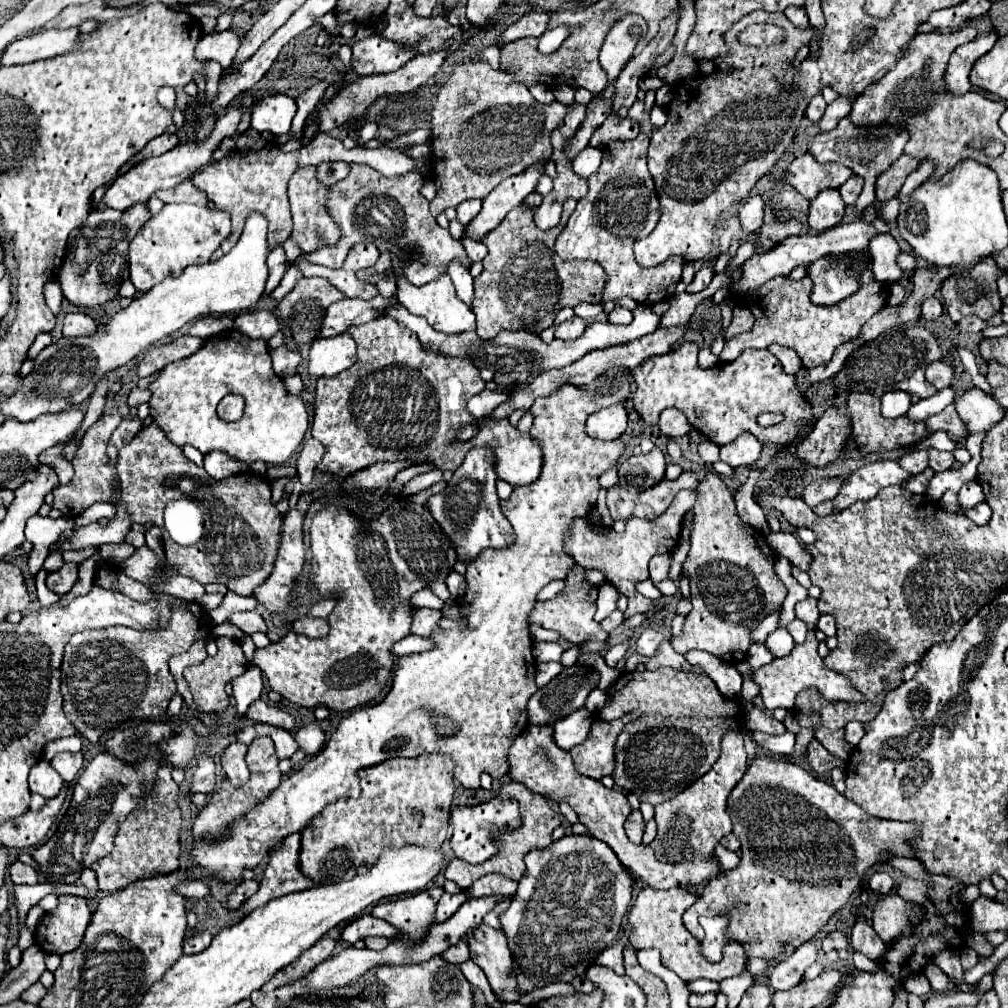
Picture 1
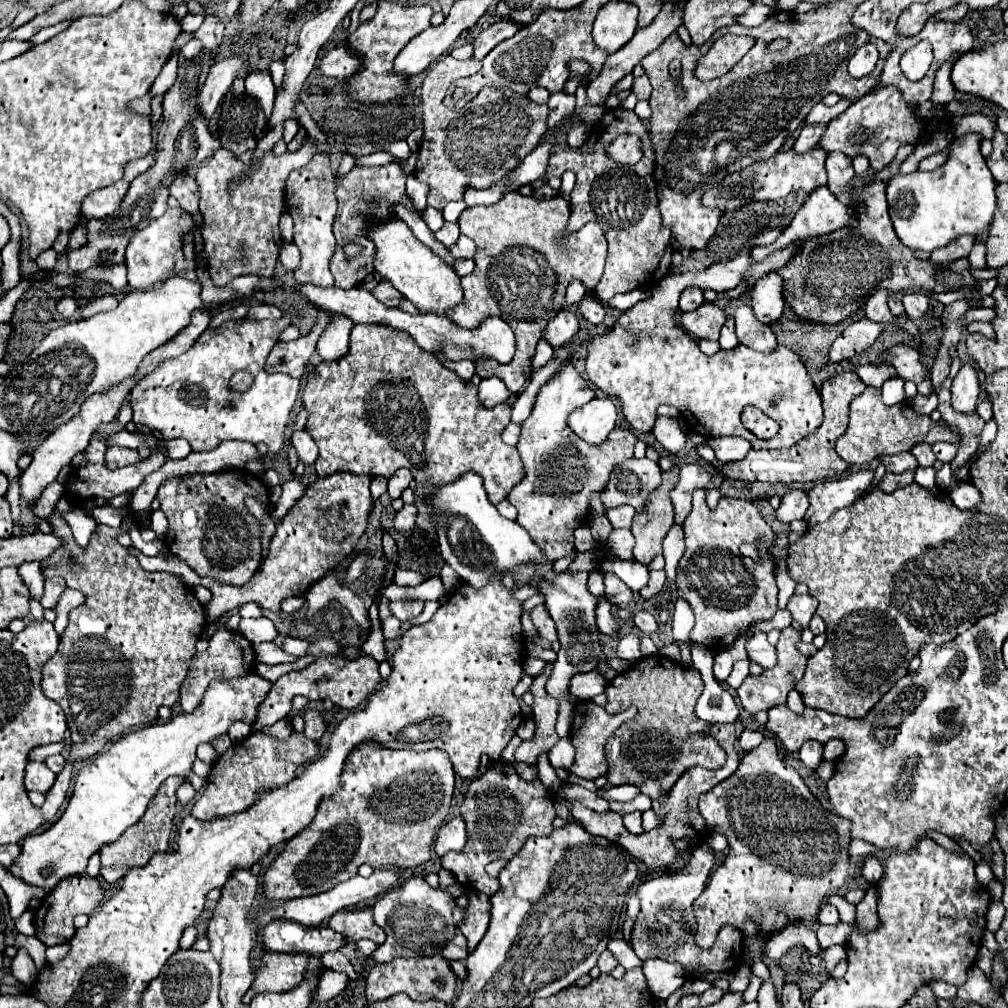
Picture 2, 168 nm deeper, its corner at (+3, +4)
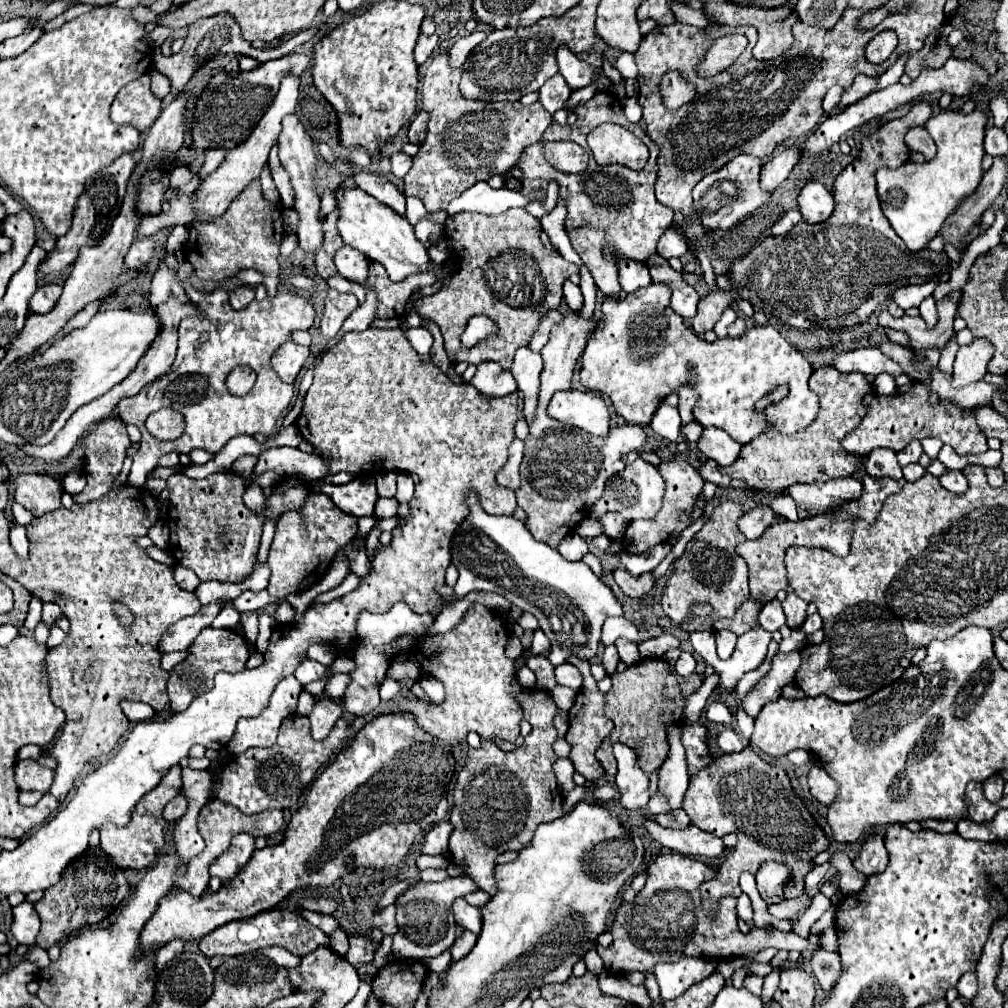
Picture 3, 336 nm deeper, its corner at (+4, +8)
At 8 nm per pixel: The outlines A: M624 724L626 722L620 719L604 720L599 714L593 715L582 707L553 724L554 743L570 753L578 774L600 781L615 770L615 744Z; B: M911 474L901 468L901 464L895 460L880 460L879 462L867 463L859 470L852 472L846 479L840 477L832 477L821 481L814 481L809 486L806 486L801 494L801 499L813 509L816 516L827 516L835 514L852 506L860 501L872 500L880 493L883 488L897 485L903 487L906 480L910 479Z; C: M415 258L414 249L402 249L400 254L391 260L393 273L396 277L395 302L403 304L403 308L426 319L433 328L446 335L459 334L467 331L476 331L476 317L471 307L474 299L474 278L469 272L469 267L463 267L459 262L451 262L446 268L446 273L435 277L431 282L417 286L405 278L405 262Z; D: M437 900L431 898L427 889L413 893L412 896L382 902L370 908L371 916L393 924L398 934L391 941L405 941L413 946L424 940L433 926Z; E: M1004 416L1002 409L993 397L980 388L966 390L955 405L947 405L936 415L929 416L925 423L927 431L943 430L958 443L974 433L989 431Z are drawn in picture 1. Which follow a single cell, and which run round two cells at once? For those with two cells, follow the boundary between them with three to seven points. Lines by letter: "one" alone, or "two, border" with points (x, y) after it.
A: two, border (593, 715), (587, 736), (578, 745), (574, 746), (570, 752)
B: two, border (845, 479), (840, 489), (832, 498), (822, 501), (813, 509)
C: two, border (446, 273), (452, 282), (456, 295), (470, 307)
D: one
E: two, border (955, 405), (959, 418), (970, 434)

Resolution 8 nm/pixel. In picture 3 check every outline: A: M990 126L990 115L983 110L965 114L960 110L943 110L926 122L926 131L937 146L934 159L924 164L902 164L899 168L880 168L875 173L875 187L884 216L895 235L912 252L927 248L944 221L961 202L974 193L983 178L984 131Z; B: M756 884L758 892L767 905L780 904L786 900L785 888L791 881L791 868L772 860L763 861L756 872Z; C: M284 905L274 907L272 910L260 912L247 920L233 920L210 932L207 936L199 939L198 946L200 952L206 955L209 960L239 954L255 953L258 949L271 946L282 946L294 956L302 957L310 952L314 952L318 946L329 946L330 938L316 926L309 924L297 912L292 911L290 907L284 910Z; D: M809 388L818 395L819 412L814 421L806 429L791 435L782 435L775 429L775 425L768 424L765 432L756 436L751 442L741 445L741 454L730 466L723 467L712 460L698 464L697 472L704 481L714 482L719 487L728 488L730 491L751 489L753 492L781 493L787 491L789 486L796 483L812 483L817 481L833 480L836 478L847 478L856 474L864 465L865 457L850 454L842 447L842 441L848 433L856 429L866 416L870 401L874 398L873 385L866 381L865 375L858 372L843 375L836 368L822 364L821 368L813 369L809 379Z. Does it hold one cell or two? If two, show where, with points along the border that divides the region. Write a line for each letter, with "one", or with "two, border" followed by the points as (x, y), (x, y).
A: one
B: one
C: one
D: one

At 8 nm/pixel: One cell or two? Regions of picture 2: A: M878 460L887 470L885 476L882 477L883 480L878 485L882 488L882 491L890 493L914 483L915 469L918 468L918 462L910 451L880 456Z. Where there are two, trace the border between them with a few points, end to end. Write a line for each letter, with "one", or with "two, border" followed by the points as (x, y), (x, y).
A: two, border (914, 469), (908, 469), (900, 473), (887, 471)

